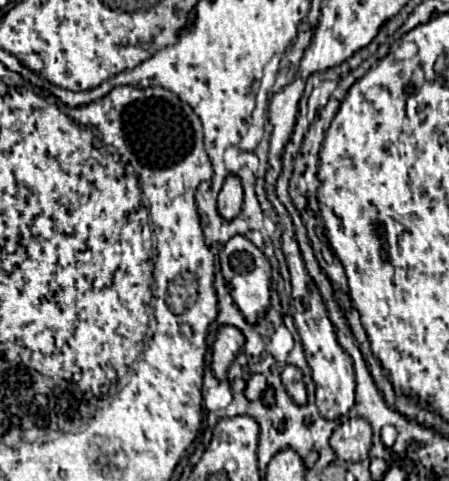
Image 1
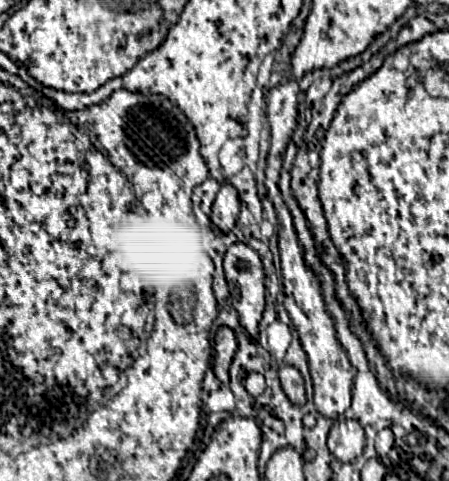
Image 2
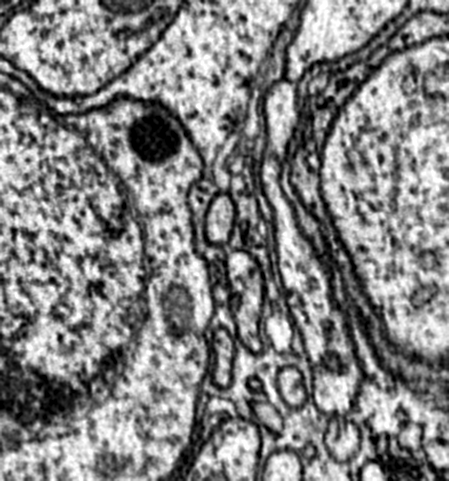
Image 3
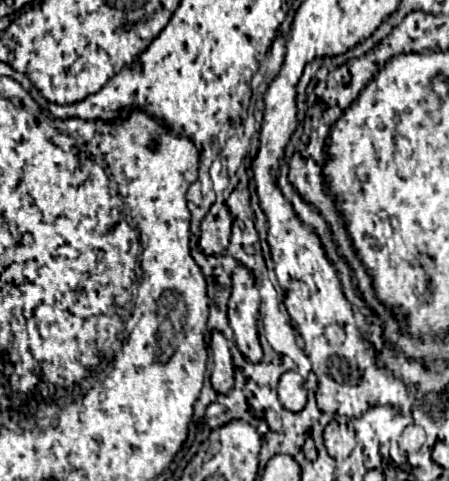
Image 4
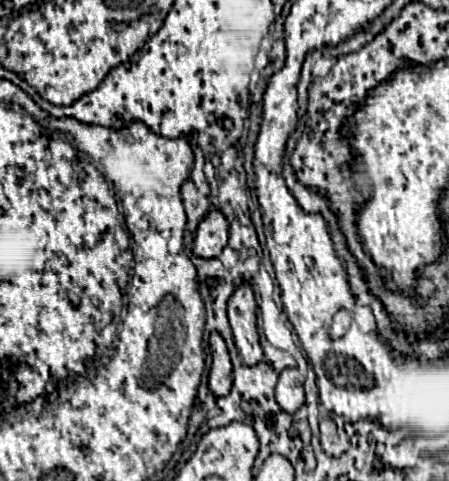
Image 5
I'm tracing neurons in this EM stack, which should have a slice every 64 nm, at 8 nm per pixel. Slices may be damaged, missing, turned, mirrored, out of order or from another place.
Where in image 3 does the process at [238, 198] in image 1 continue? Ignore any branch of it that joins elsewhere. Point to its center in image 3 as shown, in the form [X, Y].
[222, 215]

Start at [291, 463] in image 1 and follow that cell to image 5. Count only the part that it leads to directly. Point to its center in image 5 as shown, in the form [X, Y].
[275, 480]

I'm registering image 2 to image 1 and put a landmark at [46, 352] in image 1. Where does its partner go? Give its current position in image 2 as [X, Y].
[42, 348]

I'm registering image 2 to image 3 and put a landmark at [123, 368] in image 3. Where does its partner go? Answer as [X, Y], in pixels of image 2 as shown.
[123, 368]

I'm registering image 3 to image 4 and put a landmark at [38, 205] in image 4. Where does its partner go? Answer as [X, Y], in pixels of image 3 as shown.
[39, 201]

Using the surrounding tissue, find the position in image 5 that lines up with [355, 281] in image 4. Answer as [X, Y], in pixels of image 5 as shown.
[353, 277]

